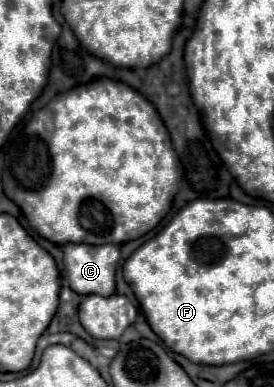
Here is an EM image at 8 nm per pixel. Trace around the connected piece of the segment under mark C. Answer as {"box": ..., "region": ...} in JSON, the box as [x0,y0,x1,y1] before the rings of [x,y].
{"box":[62,244,120,296],"region":[[[64,244],[62,252],[66,278],[74,292],[98,292],[100,296],[114,294],[116,264],[120,258],[120,248],[116,244]]]}

